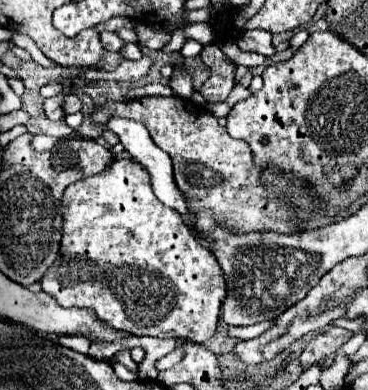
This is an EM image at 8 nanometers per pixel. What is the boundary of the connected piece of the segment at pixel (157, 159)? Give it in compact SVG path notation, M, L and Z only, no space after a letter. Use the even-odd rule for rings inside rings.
M112 117L112 119L108 121L108 129L118 135L120 143L122 143L124 149L132 155L132 159L136 159L140 165L146 167L146 171L150 173L150 179L152 179L152 187L154 187L156 197L158 197L164 205L170 205L172 209L176 209L176 211L182 215L182 219L184 219L186 225L194 227L194 221L196 221L196 219L194 219L194 215L188 211L186 199L184 199L184 195L178 191L178 187L176 187L176 183L174 183L174 177L172 177L172 161L170 161L170 155L166 155L158 145L154 145L152 137L148 135L148 129L146 129L142 123L138 123L138 121L130 121L130 119L122 119L122 117Z

